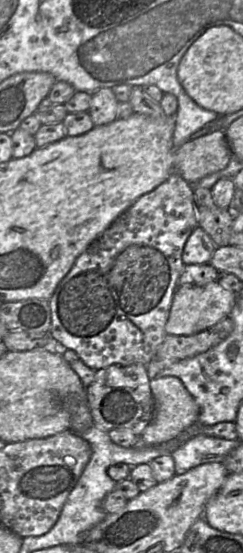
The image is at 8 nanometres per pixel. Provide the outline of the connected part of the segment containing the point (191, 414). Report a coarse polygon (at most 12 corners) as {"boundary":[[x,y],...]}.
{"boundary":[[180,379],[150,381],[155,413],[139,438],[161,445],[198,422]]}

